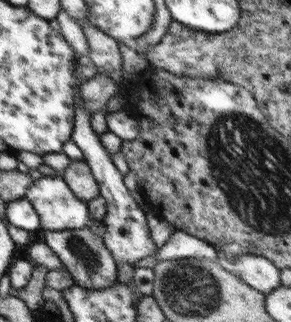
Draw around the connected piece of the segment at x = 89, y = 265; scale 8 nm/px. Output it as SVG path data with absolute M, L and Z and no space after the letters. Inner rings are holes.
M90 229L67 230L66 232L43 230L39 231L38 236L71 273L76 285L84 289L100 290L107 289L117 282L116 260L105 246L103 239L94 235Z

